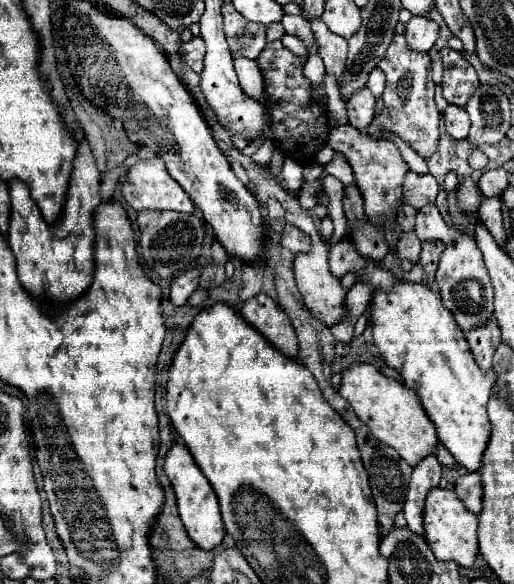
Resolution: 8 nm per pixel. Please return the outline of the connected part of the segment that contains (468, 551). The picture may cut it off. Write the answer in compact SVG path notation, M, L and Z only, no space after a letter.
M435 489L429 493L427 503L425 503L425 515L423 515L423 525L425 525L425 541L429 543L431 551L439 561L455 561L461 567L473 567L475 557L477 557L477 527L479 527L479 517L471 513L463 501L455 495L453 489Z

